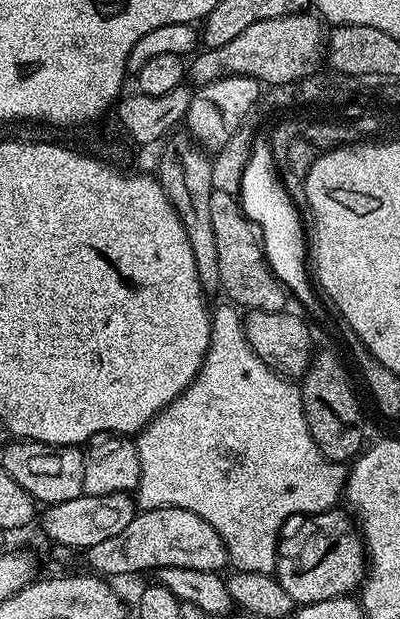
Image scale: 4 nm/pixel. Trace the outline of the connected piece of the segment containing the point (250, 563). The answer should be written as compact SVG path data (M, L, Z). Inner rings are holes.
M224 304L212 311L211 336L209 337L209 351L205 353L203 364L195 376L195 380L170 406L164 406L148 424L144 430L136 435L137 451L139 452L139 468L141 475L137 481L135 498L138 510L149 510L152 506L163 508L187 508L187 512L195 512L195 516L203 516L219 536L223 536L223 544L227 544L229 561L237 570L247 572L263 572L273 574L277 569L277 539L283 533L284 524L288 518L296 519L298 516L322 514L325 510L334 509L342 497L347 477L347 470L342 463L331 462L325 458L315 444L311 432L307 428L307 420L303 416L303 400L301 391L290 379L272 370L247 344L245 335L245 320L242 311L232 304Z

